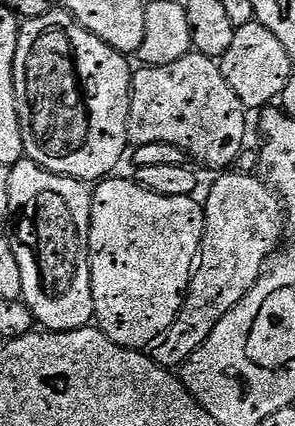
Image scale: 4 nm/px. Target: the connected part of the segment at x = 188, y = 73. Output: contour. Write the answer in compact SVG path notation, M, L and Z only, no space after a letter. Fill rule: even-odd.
M189 54L178 58L178 62L170 62L170 66L149 68L140 66L132 73L132 101L128 115L129 145L149 144L150 142L170 142L170 146L178 146L187 152L197 165L205 164L208 168L228 170L240 156L244 148L244 135L248 132L246 109L230 90L230 82L222 74L219 63L213 57Z

